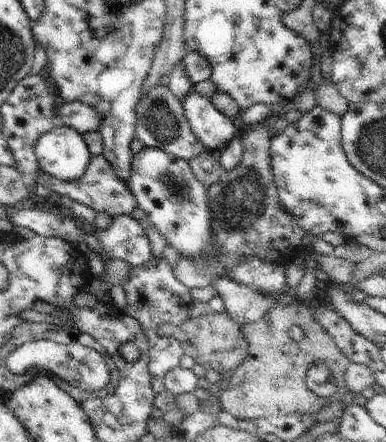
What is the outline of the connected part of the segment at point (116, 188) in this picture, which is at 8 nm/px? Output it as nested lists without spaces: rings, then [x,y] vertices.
[[[91,155],[89,166],[87,166],[83,178],[79,178],[79,180],[63,182],[63,180],[57,180],[57,178],[45,174],[43,170],[39,170],[37,183],[40,182],[47,182],[48,188],[50,188],[53,195],[61,198],[65,194],[65,196],[69,196],[73,201],[85,204],[85,206],[93,208],[95,212],[105,212],[111,217],[130,215],[138,207],[135,196],[131,194],[127,184],[115,174],[113,166],[105,160],[103,155]]]

